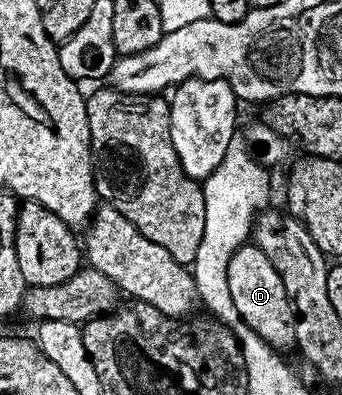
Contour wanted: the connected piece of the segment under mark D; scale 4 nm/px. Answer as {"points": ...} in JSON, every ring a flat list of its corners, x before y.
{"points":[[246,244,231,256,227,264,227,285,231,287,231,301,239,312,242,322,249,327,269,346,278,352,285,352,295,342,295,324,297,316,293,313,293,301,287,296,287,288,283,288,283,280,279,272,267,260,256,244]]}

